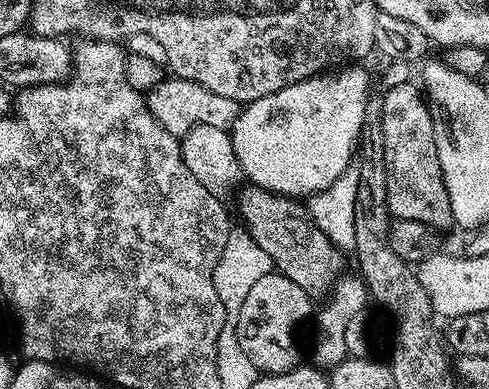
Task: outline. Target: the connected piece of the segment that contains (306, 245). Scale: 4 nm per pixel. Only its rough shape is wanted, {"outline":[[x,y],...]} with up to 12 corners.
{"outline":[[244,184],[242,226],[310,299],[344,256],[298,200]]}

